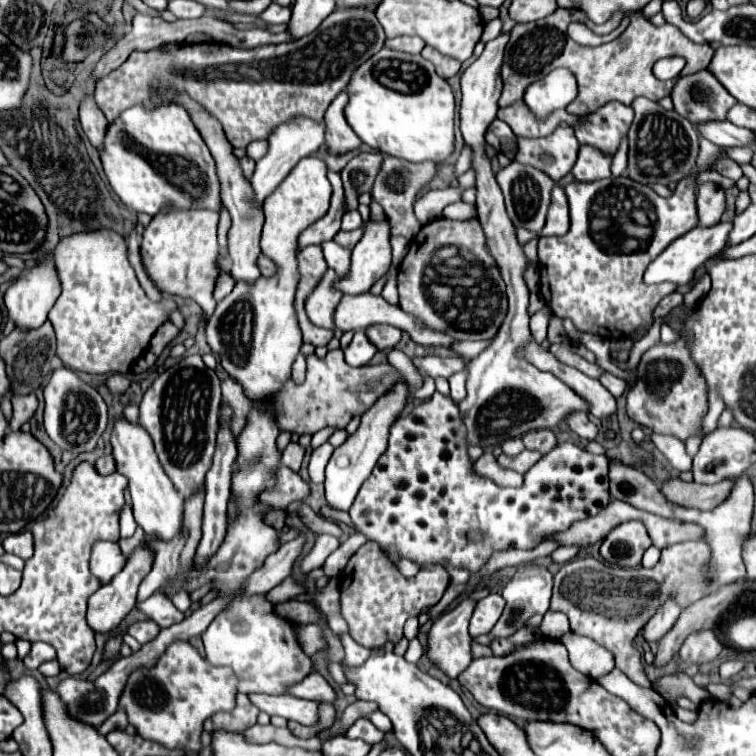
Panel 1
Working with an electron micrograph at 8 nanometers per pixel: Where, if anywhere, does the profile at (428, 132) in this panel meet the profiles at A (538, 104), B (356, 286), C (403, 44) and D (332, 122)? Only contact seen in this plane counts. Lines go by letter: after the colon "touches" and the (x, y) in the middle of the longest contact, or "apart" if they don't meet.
A: apart
B: apart
C: touches (401, 51)
D: touches (347, 119)

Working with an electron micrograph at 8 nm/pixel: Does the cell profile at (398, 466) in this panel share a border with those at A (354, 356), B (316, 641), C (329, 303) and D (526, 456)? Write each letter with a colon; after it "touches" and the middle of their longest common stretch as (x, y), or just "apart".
A: apart
B: apart
C: apart
D: touches (533, 464)

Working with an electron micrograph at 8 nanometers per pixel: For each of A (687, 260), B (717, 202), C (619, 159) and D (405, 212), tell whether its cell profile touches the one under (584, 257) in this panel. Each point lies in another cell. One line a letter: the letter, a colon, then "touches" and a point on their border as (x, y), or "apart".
A: touches (657, 257)
B: touches (696, 206)
C: touches (618, 176)
D: apart

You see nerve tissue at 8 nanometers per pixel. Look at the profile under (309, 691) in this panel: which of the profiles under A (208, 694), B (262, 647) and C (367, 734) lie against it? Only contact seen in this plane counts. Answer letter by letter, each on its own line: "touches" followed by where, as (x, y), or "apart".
A: apart
B: touches (297, 682)
C: apart

